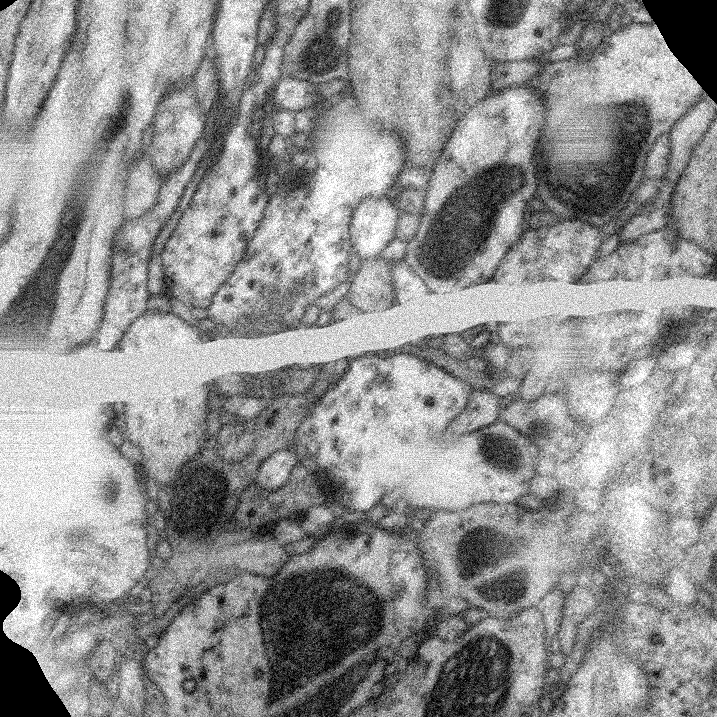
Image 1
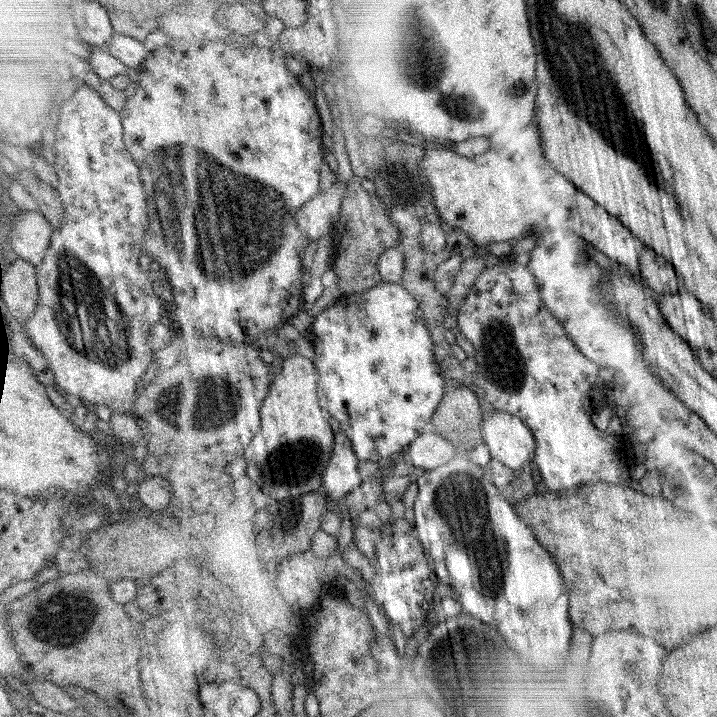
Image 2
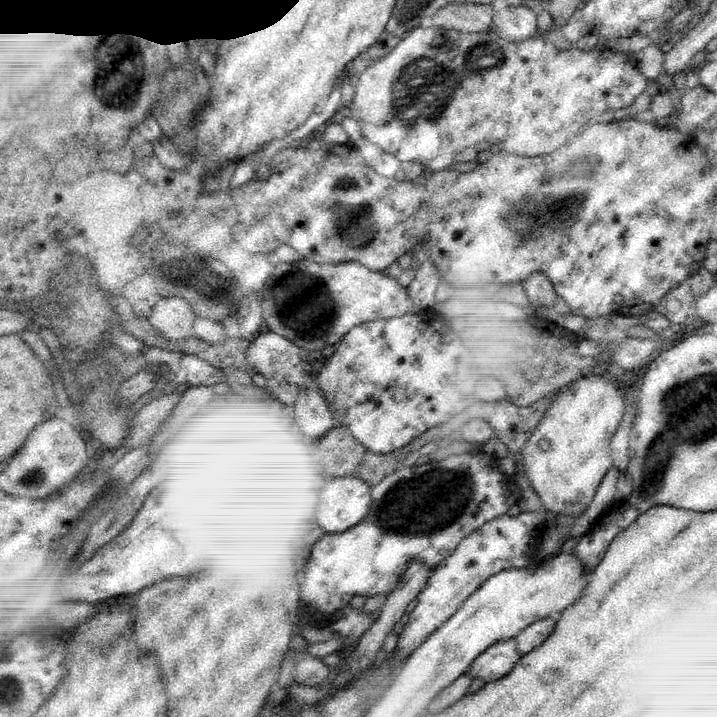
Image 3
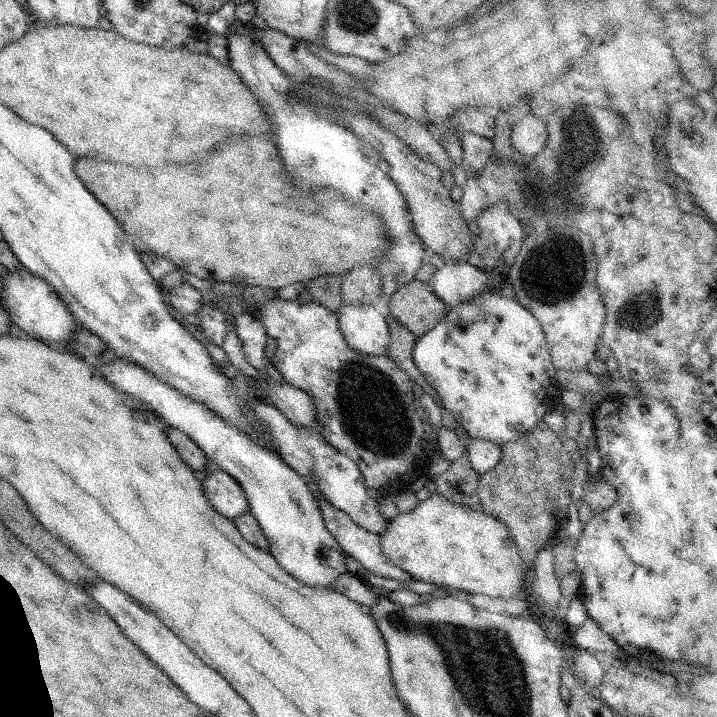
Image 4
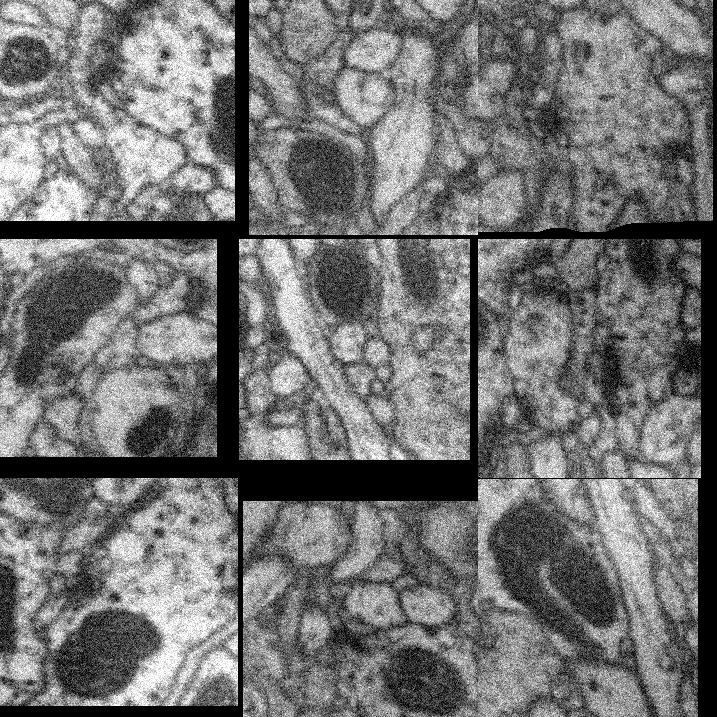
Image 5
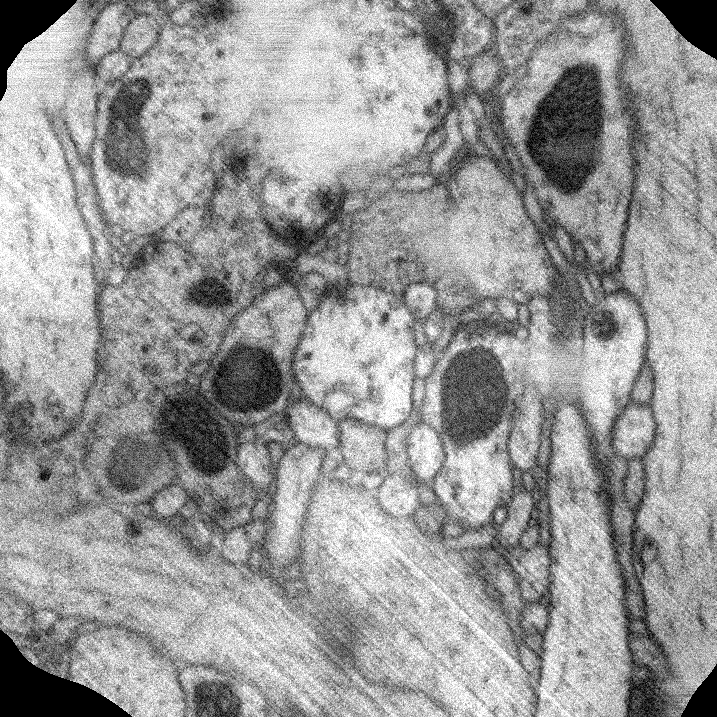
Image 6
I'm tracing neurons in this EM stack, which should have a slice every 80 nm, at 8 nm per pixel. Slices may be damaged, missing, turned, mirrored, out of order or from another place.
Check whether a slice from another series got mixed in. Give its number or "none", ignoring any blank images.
5

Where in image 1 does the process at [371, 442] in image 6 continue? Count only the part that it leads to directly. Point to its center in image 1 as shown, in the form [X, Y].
[371, 291]

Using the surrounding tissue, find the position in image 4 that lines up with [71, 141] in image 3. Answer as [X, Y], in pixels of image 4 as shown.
[695, 18]

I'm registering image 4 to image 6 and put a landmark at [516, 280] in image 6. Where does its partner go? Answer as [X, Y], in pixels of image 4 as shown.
[423, 531]

